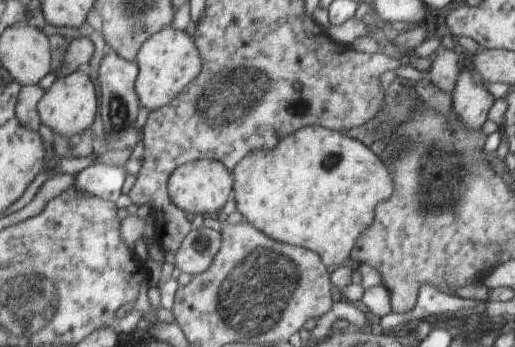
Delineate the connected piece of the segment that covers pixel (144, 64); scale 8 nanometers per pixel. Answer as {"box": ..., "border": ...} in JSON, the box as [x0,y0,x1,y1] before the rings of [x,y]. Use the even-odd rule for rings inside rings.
{"box":[135,28,203,111],"border":[[[174,28],[158,32],[141,48],[135,62],[138,64],[138,93],[149,111],[161,110],[175,98],[190,82],[202,74],[203,58],[196,36],[191,32]]]}

